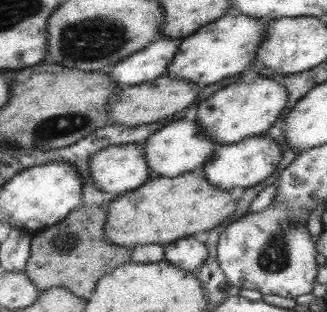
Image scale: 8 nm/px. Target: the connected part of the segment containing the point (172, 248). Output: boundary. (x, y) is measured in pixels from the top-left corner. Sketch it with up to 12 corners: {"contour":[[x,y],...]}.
{"contour":[[191,236],[163,245],[172,266],[202,266],[207,246]]}

